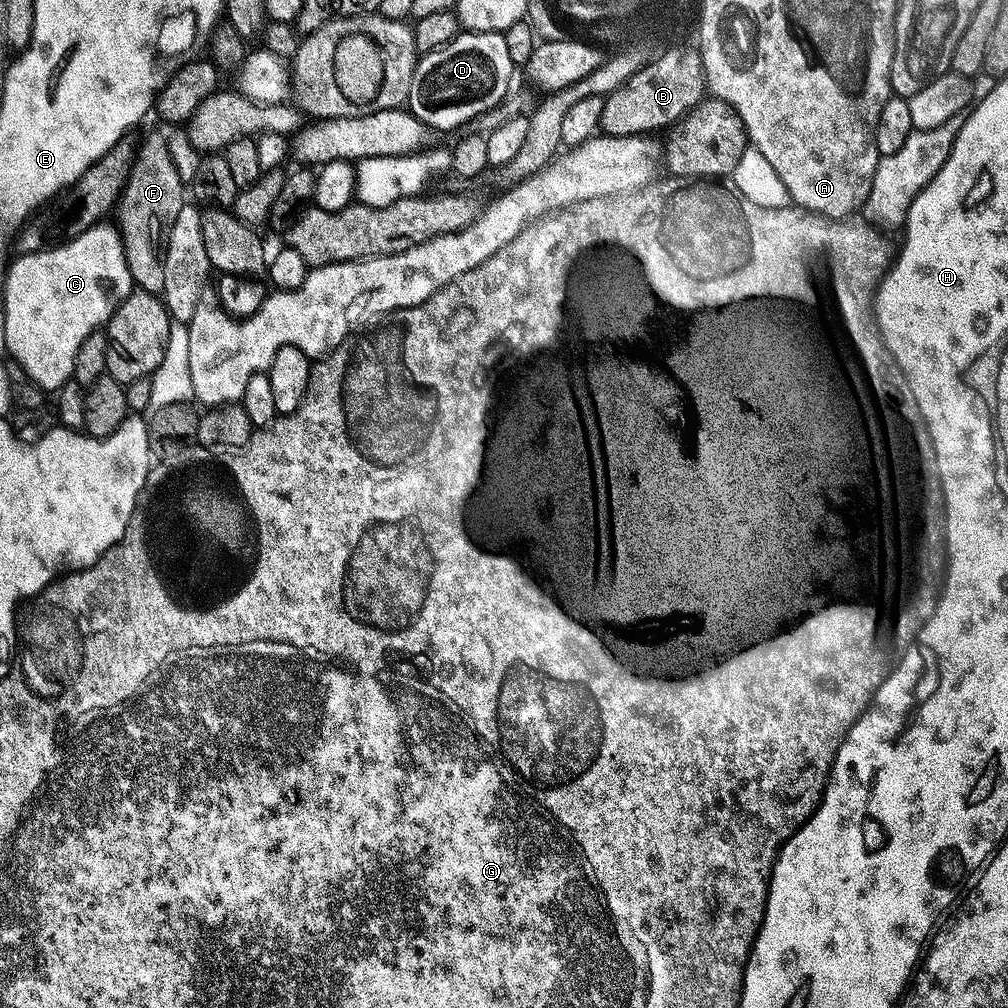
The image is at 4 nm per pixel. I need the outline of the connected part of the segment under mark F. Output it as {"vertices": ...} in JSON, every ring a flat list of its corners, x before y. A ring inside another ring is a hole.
{"vertices":[[167,135,148,136,144,142,142,140,128,184,118,203,118,227,133,285,139,291,149,292,158,297,163,297,166,290,164,253,168,235,174,226,174,218,178,218,178,214,186,207,186,182,178,174,178,166,174,166,172,156,168,152,168,142]]}

